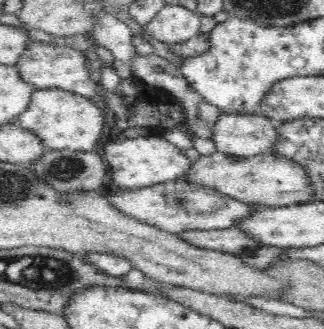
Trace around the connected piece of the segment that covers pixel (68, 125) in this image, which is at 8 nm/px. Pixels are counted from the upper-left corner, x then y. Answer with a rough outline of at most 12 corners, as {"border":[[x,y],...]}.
{"border":[[33,89],[17,117],[45,151],[93,152],[104,126],[91,99]]}

